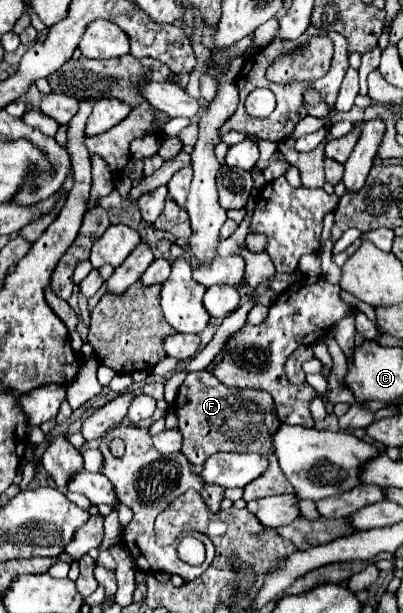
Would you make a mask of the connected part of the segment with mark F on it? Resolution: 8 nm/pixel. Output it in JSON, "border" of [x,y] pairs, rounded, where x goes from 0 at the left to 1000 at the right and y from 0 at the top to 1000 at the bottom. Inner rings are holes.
{"border":[[[521,605],[471,608],[437,644],[442,703],[457,713],[452,739],[496,765],[501,755],[541,736],[665,742],[675,732],[675,703],[695,700],[675,648],[660,638],[566,635]]]}

